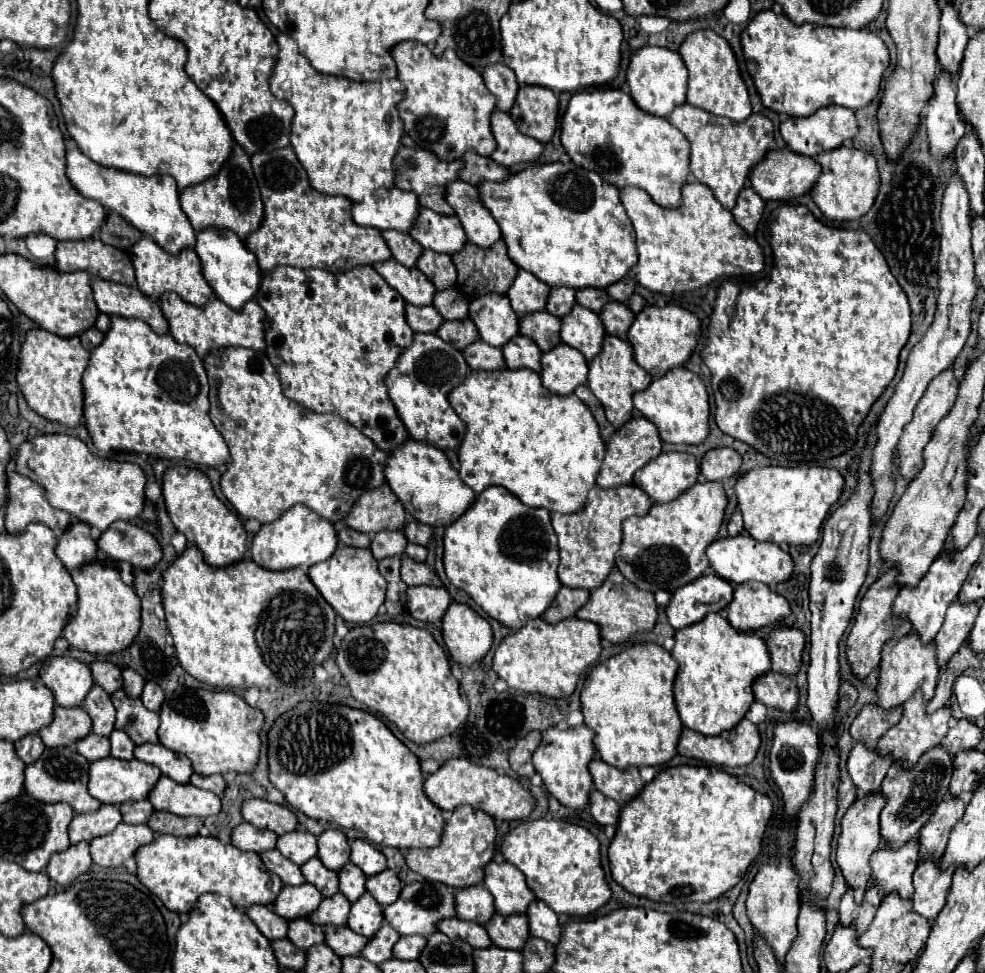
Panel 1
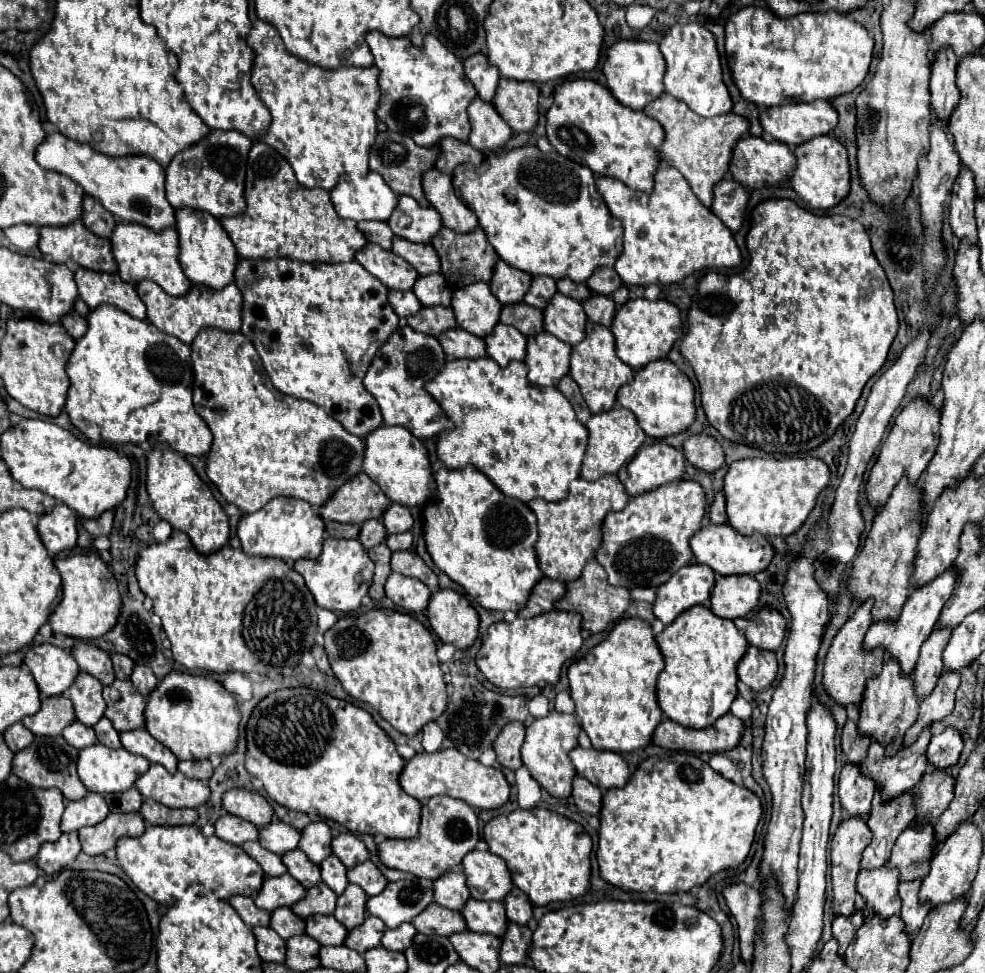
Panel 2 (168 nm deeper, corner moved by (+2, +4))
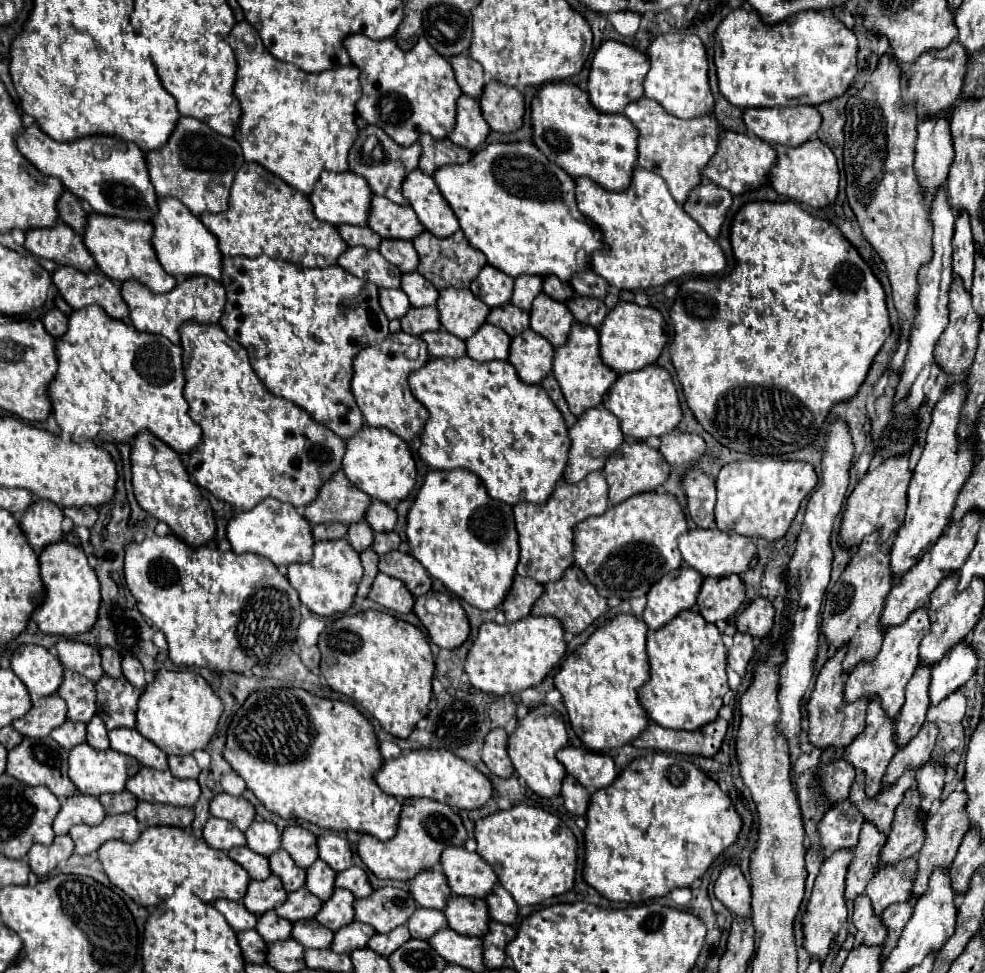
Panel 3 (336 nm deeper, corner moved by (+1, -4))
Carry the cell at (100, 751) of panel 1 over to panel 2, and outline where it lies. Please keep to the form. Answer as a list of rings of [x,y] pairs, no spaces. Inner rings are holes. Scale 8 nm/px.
[[[77,720],[71,722],[71,724],[63,730],[63,736],[65,736],[65,740],[67,740],[73,748],[77,748],[77,750],[81,750],[81,748],[91,746],[91,744],[97,742],[95,730],[89,728],[89,726],[85,726],[85,724],[81,724],[81,722],[77,722]]]

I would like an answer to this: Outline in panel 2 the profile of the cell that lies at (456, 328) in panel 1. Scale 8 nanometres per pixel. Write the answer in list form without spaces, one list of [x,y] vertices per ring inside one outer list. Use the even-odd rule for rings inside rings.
[[[423,306],[417,314],[407,318],[407,324],[413,326],[413,330],[417,330],[417,332],[439,336],[441,332],[449,330],[451,326],[455,326],[455,318],[453,318],[453,310],[451,308],[445,308],[445,306]]]

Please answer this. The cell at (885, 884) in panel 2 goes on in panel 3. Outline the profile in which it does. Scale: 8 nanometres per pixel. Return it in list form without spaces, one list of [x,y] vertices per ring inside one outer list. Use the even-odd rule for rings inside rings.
[[[864,894],[854,898],[852,922],[858,928],[858,932],[864,934],[864,940],[862,940],[864,944],[874,946],[886,940],[886,926],[882,926],[882,918],[874,914],[874,908],[870,906],[870,898],[866,898]]]

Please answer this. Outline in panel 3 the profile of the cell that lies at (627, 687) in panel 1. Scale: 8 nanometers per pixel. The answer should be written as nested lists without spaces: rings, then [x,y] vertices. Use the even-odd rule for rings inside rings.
[[[618,614],[570,654],[554,676],[554,684],[562,692],[568,708],[570,726],[586,748],[596,752],[622,748],[638,738],[650,724],[638,698],[640,686],[650,678],[646,634],[648,626],[642,618]]]

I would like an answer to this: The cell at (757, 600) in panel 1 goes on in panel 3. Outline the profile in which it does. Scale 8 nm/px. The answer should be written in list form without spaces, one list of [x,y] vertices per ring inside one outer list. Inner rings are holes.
[[[740,576],[704,578],[698,594],[698,610],[708,622],[730,620],[746,600],[746,586]]]

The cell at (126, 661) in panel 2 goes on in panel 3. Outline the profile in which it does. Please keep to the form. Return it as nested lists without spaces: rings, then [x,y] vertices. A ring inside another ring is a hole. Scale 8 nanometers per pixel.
[[[102,648],[100,654],[102,654],[104,672],[112,678],[120,678],[122,676],[122,656],[112,648]]]

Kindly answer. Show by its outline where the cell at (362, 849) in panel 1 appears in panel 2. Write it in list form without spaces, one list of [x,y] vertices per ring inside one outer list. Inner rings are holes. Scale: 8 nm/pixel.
[[[343,832],[339,836],[333,838],[331,842],[331,848],[333,848],[333,854],[347,866],[347,868],[353,868],[365,860],[369,860],[369,852],[365,848],[365,844],[351,832]]]

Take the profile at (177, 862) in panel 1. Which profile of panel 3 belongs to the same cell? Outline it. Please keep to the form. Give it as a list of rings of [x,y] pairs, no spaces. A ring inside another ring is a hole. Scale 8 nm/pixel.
[[[146,828],[134,844],[108,840],[106,846],[98,850],[98,854],[110,882],[144,908],[158,906],[158,902],[162,902],[162,898],[168,898],[168,892],[176,886],[186,886],[202,902],[208,904],[216,902],[218,898],[240,902],[242,894],[246,894],[246,886],[250,884],[246,870],[230,860],[226,852],[214,850],[202,838],[196,838],[192,832],[186,832],[182,828]]]

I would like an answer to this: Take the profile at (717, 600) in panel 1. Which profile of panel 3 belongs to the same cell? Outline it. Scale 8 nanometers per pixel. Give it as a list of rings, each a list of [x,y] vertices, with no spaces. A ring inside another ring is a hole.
[[[686,564],[662,576],[646,594],[648,606],[644,610],[644,622],[648,628],[660,630],[660,626],[666,626],[678,612],[692,608],[698,590],[702,588],[702,580],[702,574]]]

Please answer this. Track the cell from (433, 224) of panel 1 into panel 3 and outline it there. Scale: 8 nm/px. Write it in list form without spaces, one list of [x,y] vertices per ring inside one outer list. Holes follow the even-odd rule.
[[[378,196],[372,198],[368,226],[382,238],[398,240],[414,240],[418,234],[426,232],[426,228],[422,226],[422,222],[418,222],[418,216],[410,206],[400,206]]]

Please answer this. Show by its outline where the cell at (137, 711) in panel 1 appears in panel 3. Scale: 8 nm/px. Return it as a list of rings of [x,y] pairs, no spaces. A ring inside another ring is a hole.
[[[102,676],[102,680],[96,684],[96,704],[98,704],[98,716],[104,720],[108,732],[116,728],[134,728],[136,726],[136,706],[138,696],[142,694],[138,688],[134,688],[124,676],[110,678]]]

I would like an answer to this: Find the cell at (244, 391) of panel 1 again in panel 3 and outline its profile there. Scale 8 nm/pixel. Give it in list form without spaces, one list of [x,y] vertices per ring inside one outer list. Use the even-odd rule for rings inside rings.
[[[186,322],[186,326],[180,330],[180,336],[184,350],[182,362],[186,370],[184,398],[190,404],[192,420],[198,422],[204,432],[202,444],[190,454],[190,476],[196,478],[196,482],[216,498],[232,504],[242,512],[252,510],[266,498],[290,502],[298,510],[314,502],[314,498],[318,498],[318,490],[338,470],[342,470],[346,442],[320,422],[314,422],[314,418],[310,418],[310,414],[306,414],[306,410],[294,402],[268,392],[260,378],[254,374],[248,352],[238,342],[228,338],[220,326]]]

